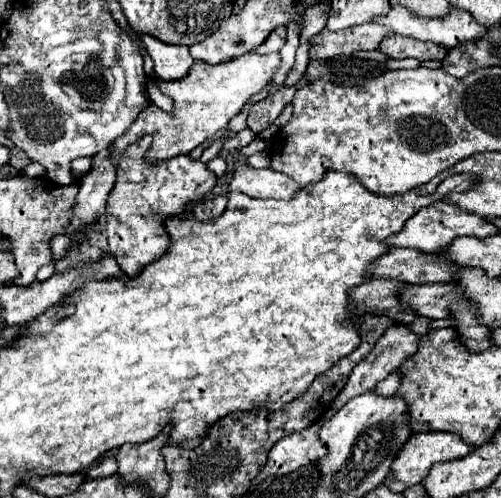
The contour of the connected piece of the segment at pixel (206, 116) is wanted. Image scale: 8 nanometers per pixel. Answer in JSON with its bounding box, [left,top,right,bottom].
[109,51,279,163]

